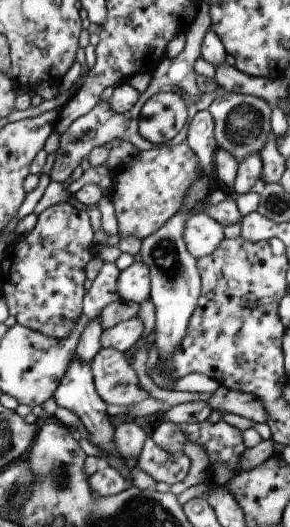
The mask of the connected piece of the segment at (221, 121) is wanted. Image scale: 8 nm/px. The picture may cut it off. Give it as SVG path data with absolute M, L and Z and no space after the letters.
M220 92L219 96L207 108L215 122L215 140L218 148L227 150L237 163L245 160L245 156L261 152L271 134L270 116L272 107L267 100L257 98L251 94L237 94L237 92Z

